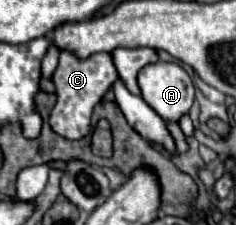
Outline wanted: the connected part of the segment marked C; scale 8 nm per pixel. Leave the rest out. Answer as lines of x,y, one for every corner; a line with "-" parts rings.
61,52
59,66
53,74
53,84
55,85
56,104
51,111
49,124
59,136
77,140
89,134
91,128
91,112
95,104
105,96
109,86
117,80
117,68
113,64
111,54
99,52
89,56
87,60
77,60
71,52

